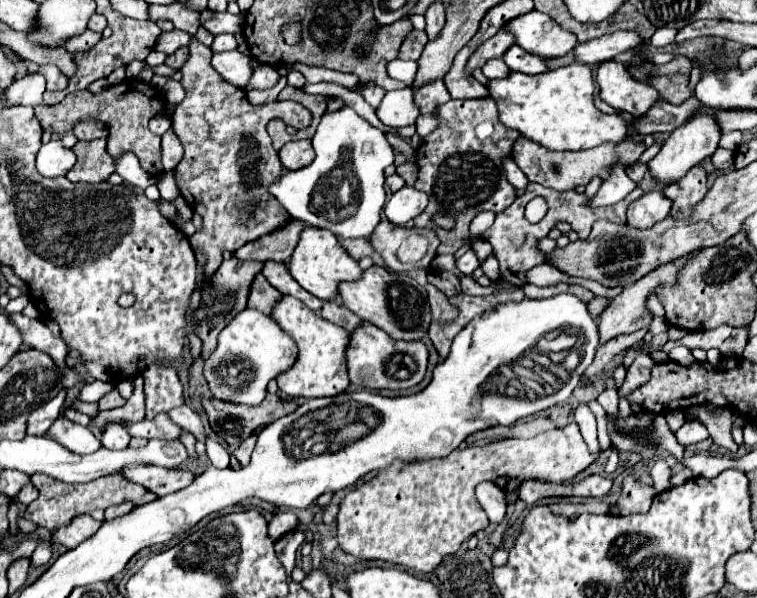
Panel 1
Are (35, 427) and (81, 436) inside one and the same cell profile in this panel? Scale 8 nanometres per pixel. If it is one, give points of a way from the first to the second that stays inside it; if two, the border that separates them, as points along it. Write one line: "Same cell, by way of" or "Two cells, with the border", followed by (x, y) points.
Two cells, with the border (45, 436), (45, 434), (48, 432), (48, 429), (52, 426), (52, 423), (58, 418), (58, 415), (60, 414), (62, 407)

